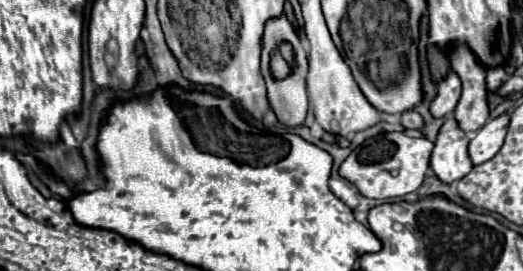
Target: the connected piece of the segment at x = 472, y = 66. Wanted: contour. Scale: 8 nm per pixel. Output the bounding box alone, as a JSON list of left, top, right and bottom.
[450,44,490,132]

